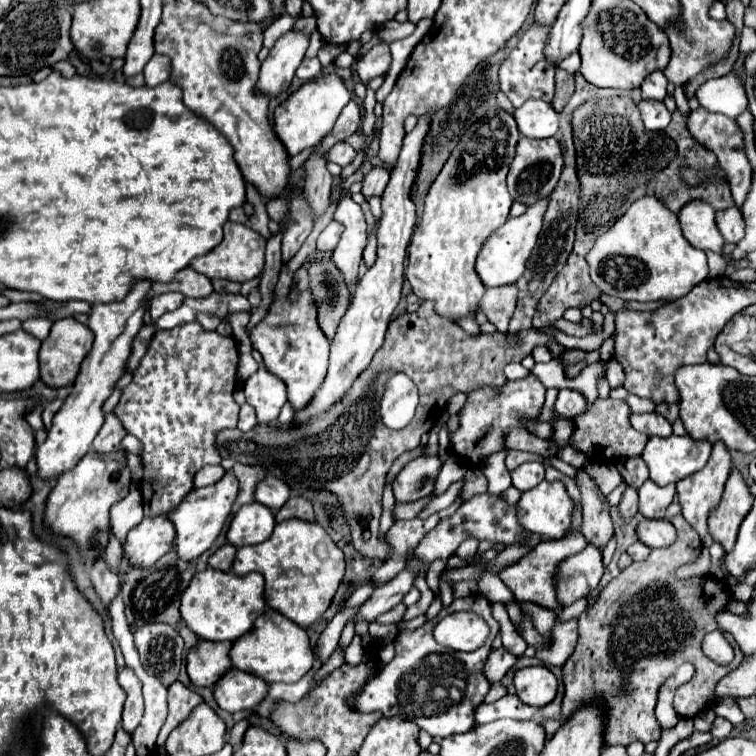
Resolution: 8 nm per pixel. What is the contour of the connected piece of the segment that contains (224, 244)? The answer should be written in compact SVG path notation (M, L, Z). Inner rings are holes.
M233 221L225 223L223 241L207 255L195 257L191 263L191 267L197 273L201 273L209 279L227 279L227 281L235 281L235 283L247 283L251 279L259 277L263 271L263 265L265 265L265 239L251 227L239 225Z

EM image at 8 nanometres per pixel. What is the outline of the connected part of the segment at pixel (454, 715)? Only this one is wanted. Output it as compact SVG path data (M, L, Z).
M481 595L453 599L453 603L447 609L443 609L437 617L443 619L455 611L473 611L475 615L487 621L491 633L483 647L475 649L473 653L461 653L439 645L433 639L435 621L429 621L427 625L419 627L413 633L399 633L395 641L393 661L387 663L379 671L379 675L373 677L359 693L353 693L353 697L349 697L351 709L357 709L359 713L381 711L385 717L393 717L393 715L407 717L409 721L415 721L417 727L425 729L433 737L449 737L473 729L475 727L473 709L481 705L487 691L491 689L491 683L483 673L483 667L487 655L491 653L491 643L499 631L499 623L491 613L491 603L485 601L485 597Z

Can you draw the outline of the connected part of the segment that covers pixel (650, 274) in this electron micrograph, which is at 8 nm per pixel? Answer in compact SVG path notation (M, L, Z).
M641 197L627 213L603 233L587 253L591 279L601 293L625 301L675 301L707 279L707 257L693 249L679 229L677 215L655 197Z

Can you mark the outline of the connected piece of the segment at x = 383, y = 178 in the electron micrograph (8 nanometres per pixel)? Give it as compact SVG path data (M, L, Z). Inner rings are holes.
M373 167L363 179L365 201L369 201L371 197L381 197L387 181L389 181L389 169L387 167Z

